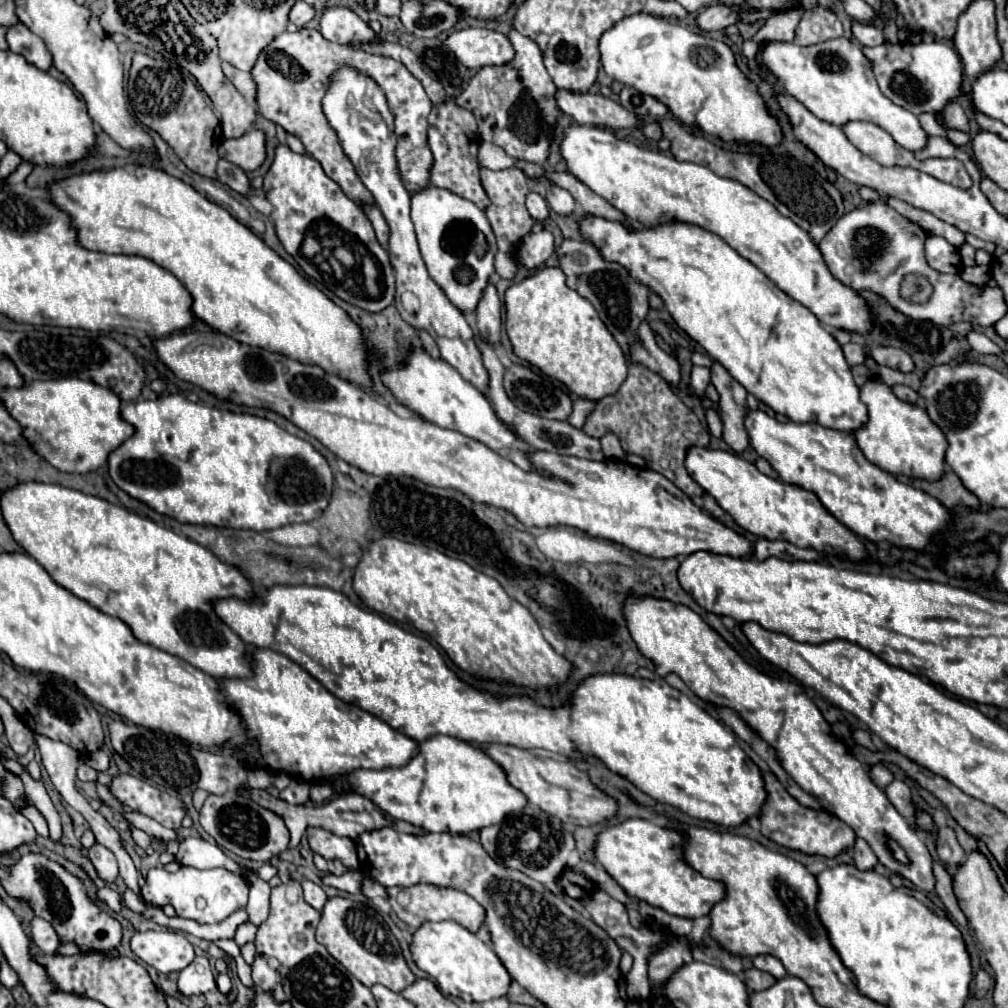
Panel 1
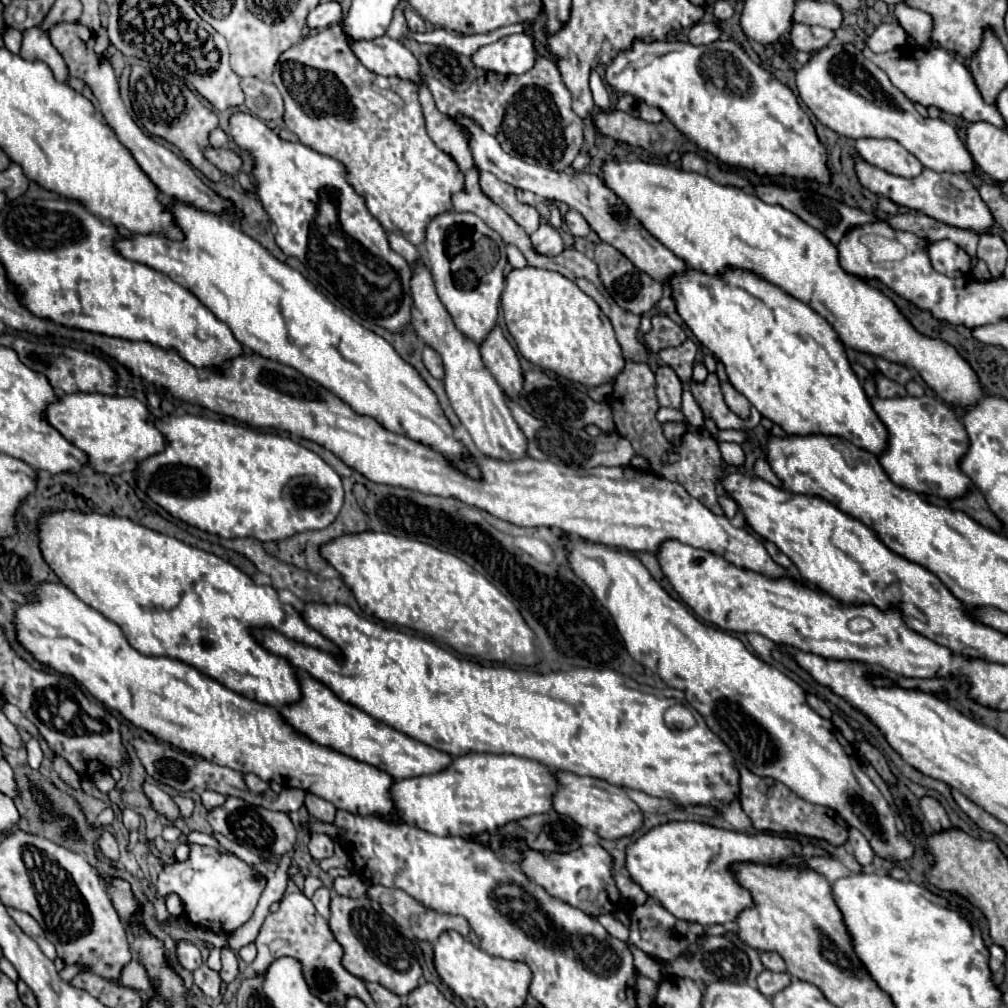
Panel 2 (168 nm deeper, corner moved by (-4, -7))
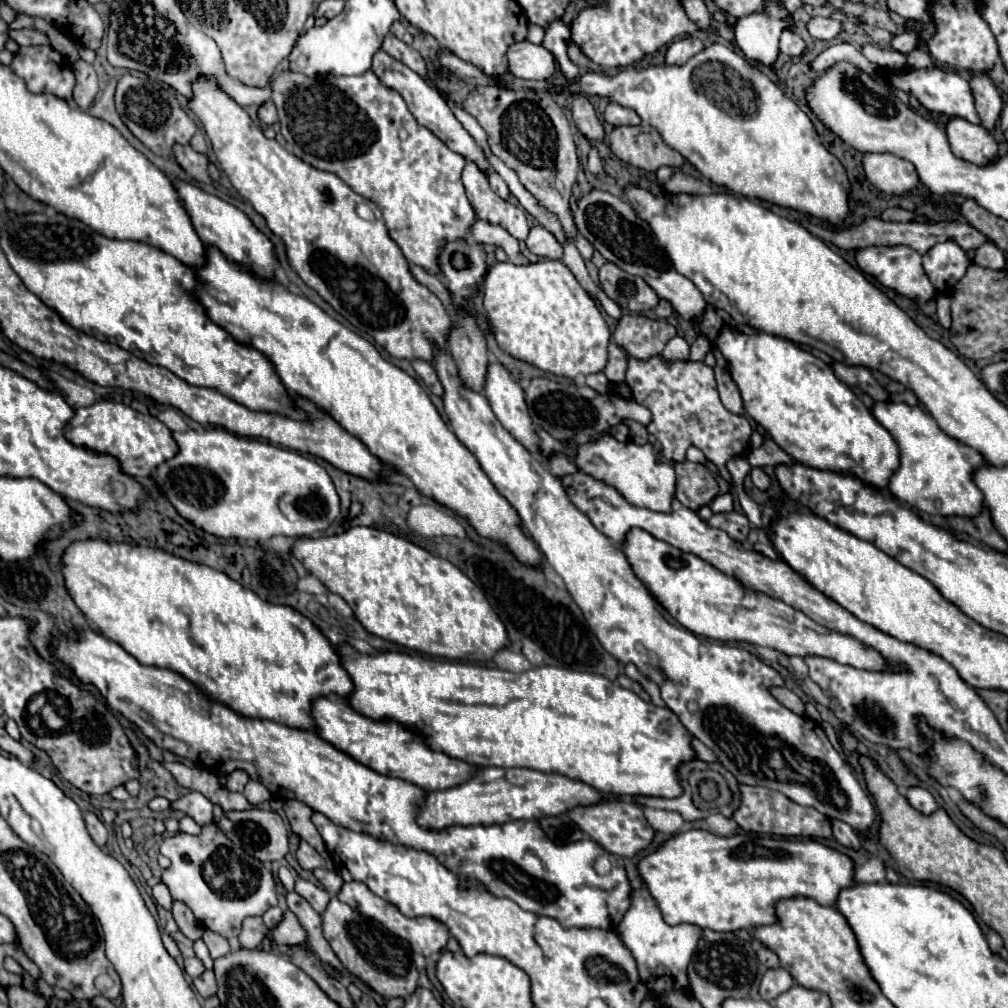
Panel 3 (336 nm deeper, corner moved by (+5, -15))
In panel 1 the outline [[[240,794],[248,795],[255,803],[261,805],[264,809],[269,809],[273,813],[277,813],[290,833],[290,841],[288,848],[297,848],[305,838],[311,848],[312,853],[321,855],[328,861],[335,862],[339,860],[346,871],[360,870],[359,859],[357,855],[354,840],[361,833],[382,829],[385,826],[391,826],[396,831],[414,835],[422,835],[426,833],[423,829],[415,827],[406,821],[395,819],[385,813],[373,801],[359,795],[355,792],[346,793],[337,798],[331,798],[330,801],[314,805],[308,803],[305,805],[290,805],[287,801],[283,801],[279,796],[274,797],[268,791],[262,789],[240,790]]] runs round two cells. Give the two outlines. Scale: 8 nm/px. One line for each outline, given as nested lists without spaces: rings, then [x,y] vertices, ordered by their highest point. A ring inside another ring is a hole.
[[[262,789],[240,790],[240,794],[248,795],[255,803],[261,805],[264,809],[269,809],[273,813],[277,813],[290,833],[290,841],[288,848],[297,848],[305,838],[306,829],[310,827],[316,827],[320,829],[326,829],[331,831],[334,835],[340,835],[340,837],[348,837],[348,839],[357,840],[357,837],[361,833],[366,831],[373,831],[375,829],[382,829],[385,826],[391,826],[396,831],[414,835],[422,835],[426,833],[423,829],[415,827],[406,821],[395,819],[385,813],[378,805],[375,805],[373,801],[359,795],[355,792],[346,793],[337,798],[331,798],[330,801],[321,804],[314,805],[308,803],[305,805],[290,805],[287,801],[283,801],[279,796],[274,797],[269,794],[268,791]]]
[[[310,826],[306,829],[305,839],[312,853],[317,853],[328,861],[339,860],[346,871],[360,870],[354,840],[334,835],[326,829]]]

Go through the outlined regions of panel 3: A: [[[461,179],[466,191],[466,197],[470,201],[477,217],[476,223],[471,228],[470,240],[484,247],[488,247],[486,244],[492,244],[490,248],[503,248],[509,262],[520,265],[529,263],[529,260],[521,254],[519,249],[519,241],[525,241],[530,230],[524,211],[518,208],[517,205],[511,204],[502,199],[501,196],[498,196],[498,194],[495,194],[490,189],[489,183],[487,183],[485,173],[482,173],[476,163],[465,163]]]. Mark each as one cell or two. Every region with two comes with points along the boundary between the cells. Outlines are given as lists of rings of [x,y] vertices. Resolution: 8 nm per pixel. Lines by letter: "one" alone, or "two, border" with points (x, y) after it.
A: two, border (477, 219), (492, 221), (519, 240)

